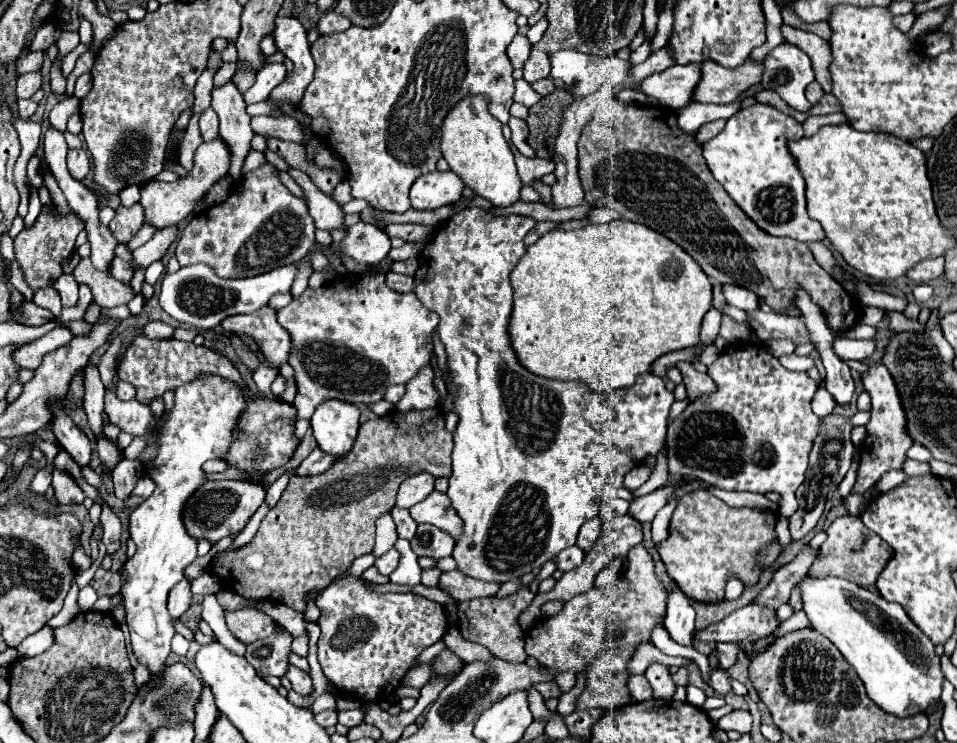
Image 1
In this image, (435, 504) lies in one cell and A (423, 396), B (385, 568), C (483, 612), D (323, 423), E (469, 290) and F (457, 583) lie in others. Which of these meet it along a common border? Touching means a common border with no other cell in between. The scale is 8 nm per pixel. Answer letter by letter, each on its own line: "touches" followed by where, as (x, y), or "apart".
A: apart
B: apart
C: apart
D: apart
E: touches (458, 516)
F: apart

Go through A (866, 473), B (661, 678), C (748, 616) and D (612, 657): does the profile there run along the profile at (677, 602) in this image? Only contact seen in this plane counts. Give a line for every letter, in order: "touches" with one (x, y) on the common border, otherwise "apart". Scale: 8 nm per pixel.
A: apart
B: apart
C: touches (691, 639)
D: touches (665, 605)

